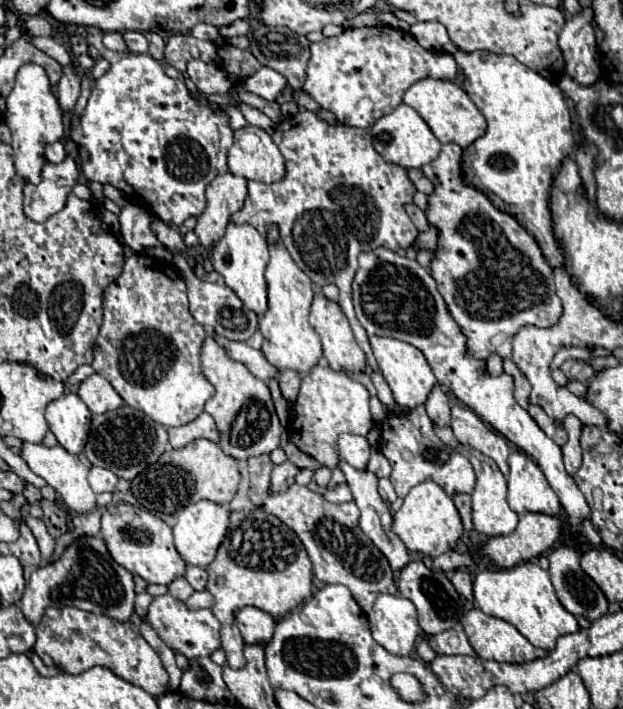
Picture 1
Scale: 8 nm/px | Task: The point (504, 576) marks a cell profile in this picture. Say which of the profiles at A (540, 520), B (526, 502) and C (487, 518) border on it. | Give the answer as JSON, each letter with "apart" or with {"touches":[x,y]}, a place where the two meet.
{"A":{"touches":[513,566]},"B":"apart","C":"apart"}

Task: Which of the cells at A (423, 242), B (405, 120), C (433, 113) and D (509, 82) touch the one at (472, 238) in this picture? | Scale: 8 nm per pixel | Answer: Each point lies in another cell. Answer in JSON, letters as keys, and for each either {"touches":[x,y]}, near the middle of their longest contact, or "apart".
{"A":{"touches":[436,236]},"B":{"touches":[434,158]},"C":{"touches":[453,142]},"D":{"touches":[503,212]}}

